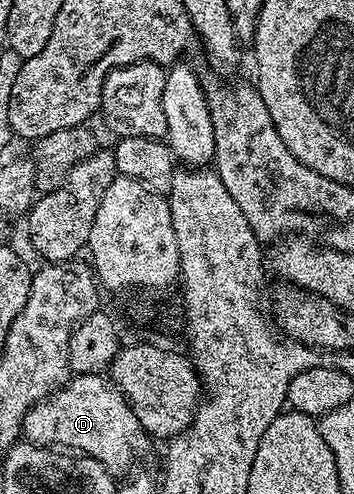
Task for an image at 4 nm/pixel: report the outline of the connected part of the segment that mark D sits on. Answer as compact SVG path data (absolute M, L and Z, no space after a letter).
M104 375L73 376L64 388L45 397L24 416L22 433L34 445L79 451L85 457L98 459L114 475L127 474L133 468L132 460L142 438L130 403Z

